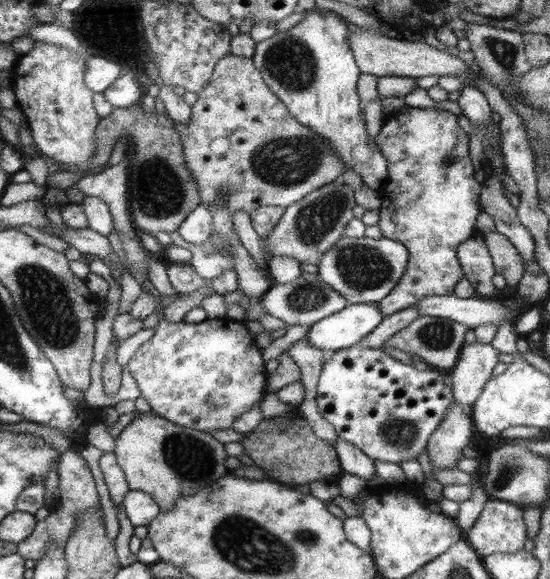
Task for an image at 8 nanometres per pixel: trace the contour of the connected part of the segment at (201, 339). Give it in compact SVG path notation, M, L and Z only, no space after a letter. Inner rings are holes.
M149 280L141 283L141 290L149 292L156 299L157 306L154 311L159 311L159 321L154 327L151 339L143 342L135 353L129 358L126 368L135 380L141 397L147 401L151 411L169 422L179 425L187 431L210 433L219 429L229 429L231 423L245 411L249 405L259 403L265 395L265 371L259 349L255 347L253 339L245 331L243 325L229 321L229 318L209 319L199 323L167 322L163 312L159 310L159 297L161 294L153 289Z

